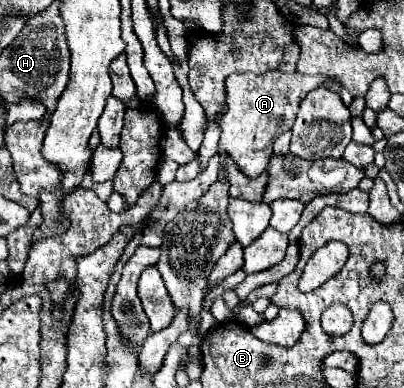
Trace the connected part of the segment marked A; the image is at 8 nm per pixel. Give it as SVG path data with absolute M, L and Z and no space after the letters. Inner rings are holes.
M268 72L264 76L256 74L232 74L226 78L226 90L228 90L228 110L218 120L220 126L220 142L218 142L218 154L220 154L220 174L218 180L226 180L226 158L232 158L232 162L238 166L238 170L250 178L256 178L262 174L272 158L272 144L274 138L286 130L292 128L292 122L296 118L300 102L306 98L306 94L314 88L318 88L326 78L318 76L304 76L304 74L282 74L282 72Z

